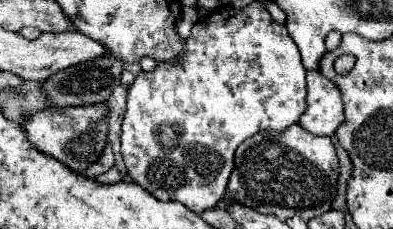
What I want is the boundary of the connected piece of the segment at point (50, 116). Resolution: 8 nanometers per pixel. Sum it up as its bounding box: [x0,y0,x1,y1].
[24,106,106,172]

